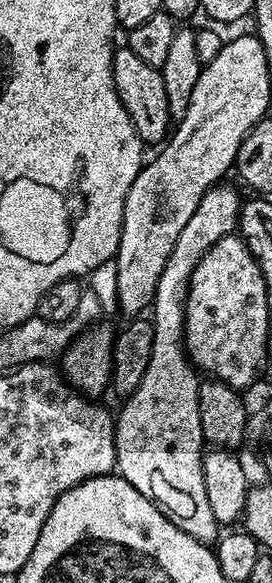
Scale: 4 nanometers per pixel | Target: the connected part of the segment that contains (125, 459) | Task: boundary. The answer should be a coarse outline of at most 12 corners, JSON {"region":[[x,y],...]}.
{"region":[[202,194],[150,305],[146,374],[114,416],[115,471],[205,542],[202,380],[184,346],[193,270],[239,229]]}

